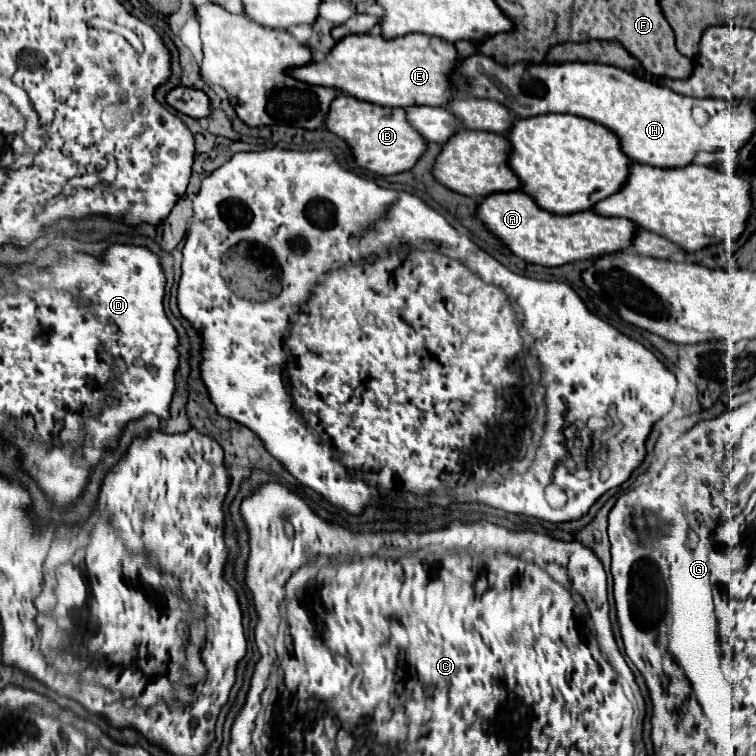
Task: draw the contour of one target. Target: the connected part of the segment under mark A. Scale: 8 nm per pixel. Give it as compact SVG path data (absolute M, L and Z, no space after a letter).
M522 190L490 194L478 206L478 218L494 232L516 256L540 266L562 266L576 260L594 260L632 246L638 224L628 218L604 218L596 212L578 212L570 216L552 214L540 208L532 196Z

